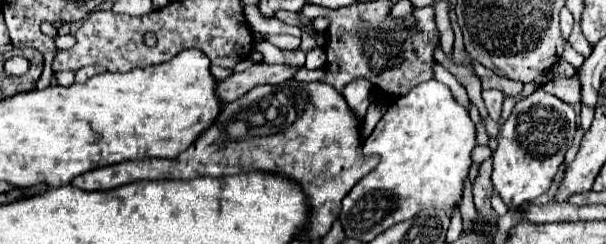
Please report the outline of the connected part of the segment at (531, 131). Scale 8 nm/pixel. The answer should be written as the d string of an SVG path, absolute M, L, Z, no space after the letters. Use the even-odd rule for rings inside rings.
M536 91L514 105L510 117L500 125L496 137L498 147L492 151L492 183L496 193L510 209L516 209L522 203L528 203L548 191L560 163L564 161L566 149L572 145L574 133L574 109L550 93Z

